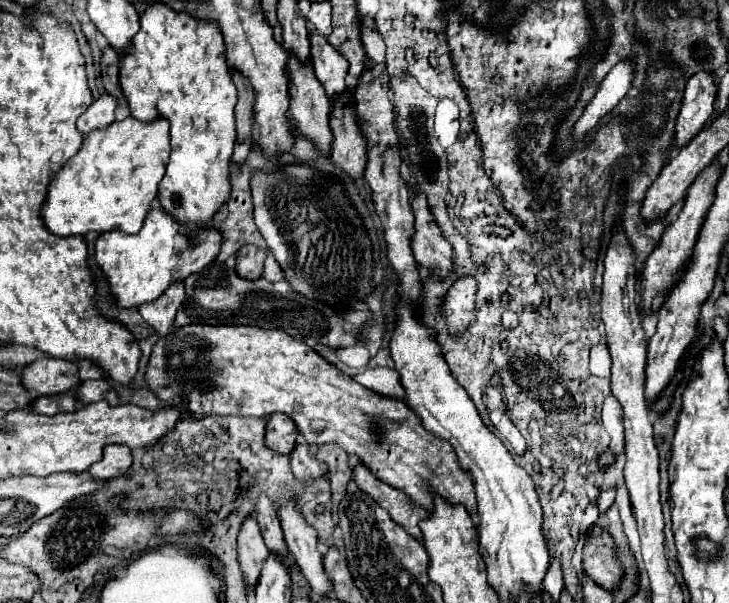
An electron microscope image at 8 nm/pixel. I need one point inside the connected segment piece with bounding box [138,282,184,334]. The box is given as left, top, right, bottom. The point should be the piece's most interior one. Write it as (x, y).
(159, 314)

